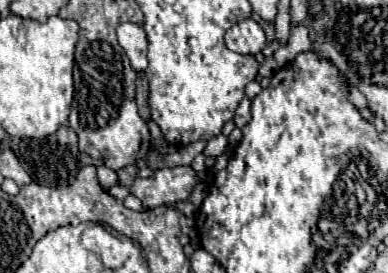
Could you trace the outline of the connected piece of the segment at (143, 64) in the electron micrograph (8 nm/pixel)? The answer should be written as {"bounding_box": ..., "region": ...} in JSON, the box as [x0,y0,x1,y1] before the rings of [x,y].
{"bounding_box":[117,22,147,72],"region":[[[133,22],[119,24],[117,28],[117,38],[121,48],[131,60],[131,66],[135,72],[147,70],[147,36],[145,30]]]}

